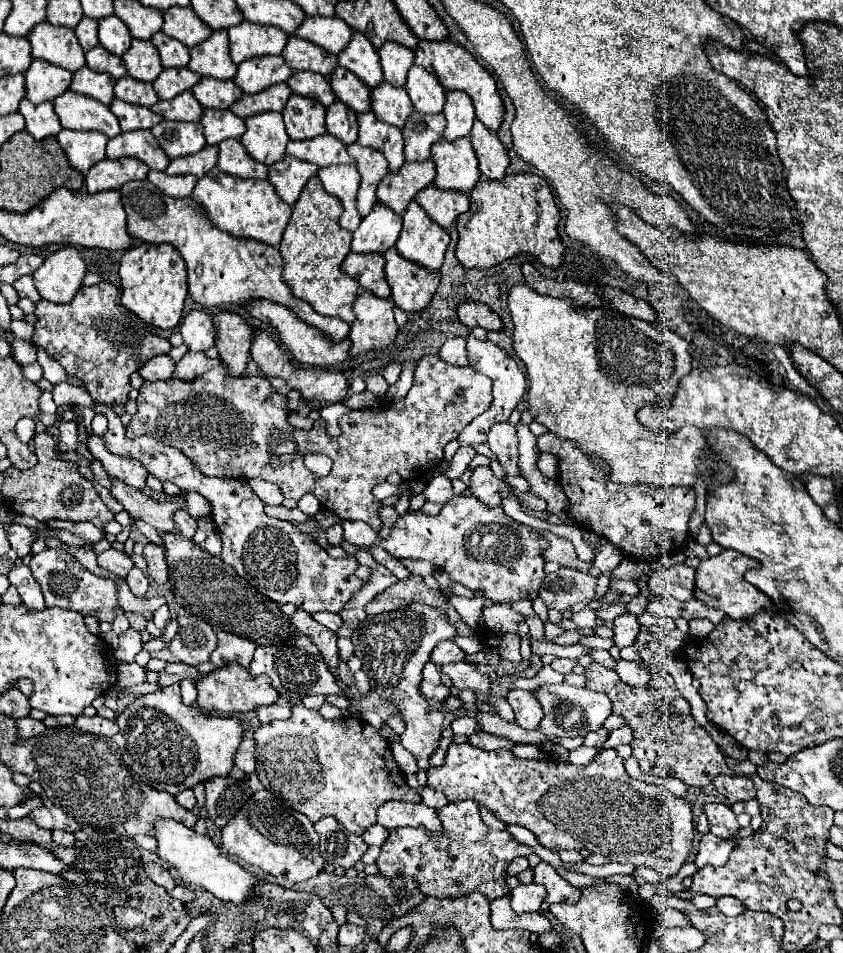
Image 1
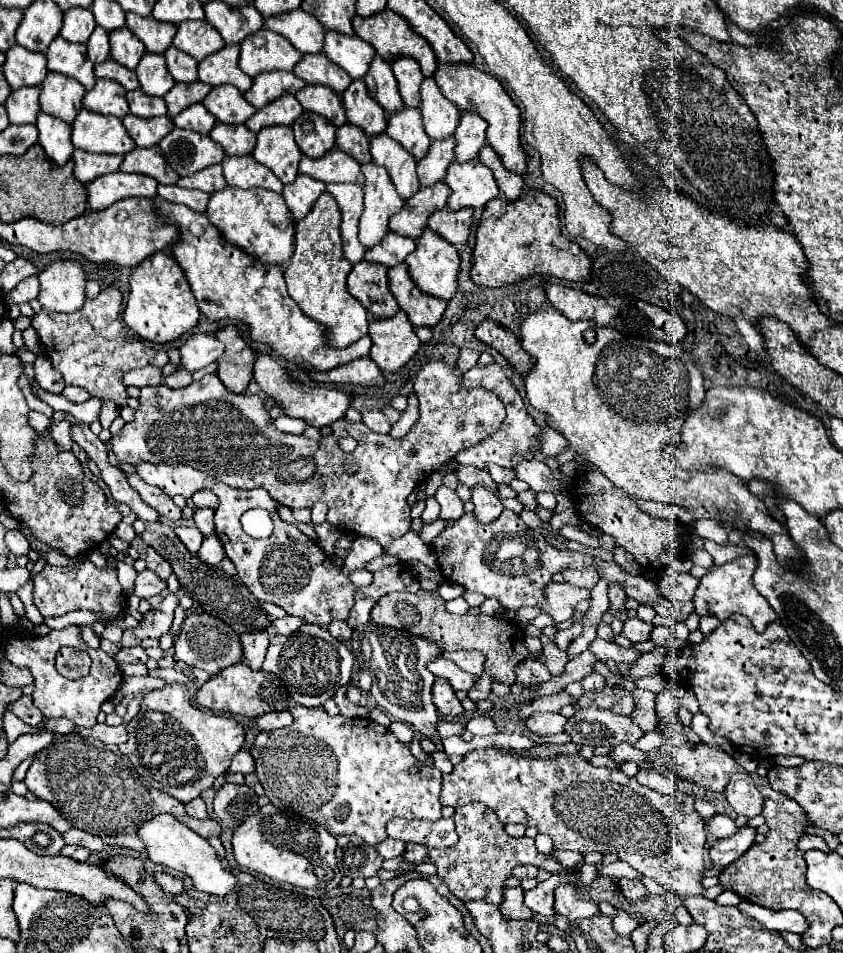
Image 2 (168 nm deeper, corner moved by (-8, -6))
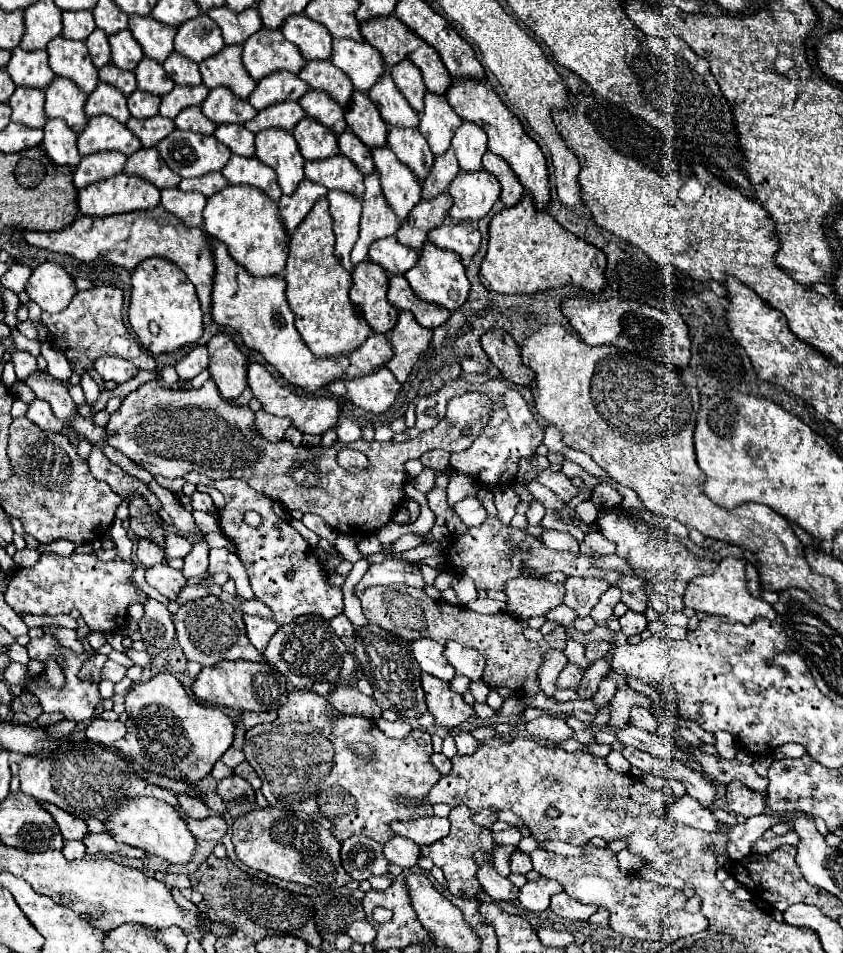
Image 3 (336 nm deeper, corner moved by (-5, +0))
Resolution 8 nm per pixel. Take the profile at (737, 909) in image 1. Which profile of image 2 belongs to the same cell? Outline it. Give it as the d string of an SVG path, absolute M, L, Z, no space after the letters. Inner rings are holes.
M744 900L738 908L770 930L778 930L778 932L788 930L788 932L794 932L794 934L804 934L808 930L808 920L796 910L774 912L774 910L768 910L768 908L760 908L758 904L752 904L748 900Z

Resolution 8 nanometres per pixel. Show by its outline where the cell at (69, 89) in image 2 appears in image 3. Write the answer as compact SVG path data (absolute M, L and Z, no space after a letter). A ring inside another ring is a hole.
M55 76L53 82L45 88L45 114L47 118L61 118L73 128L75 132L81 132L87 116L83 112L87 94L81 94L77 90L77 84L69 82L69 78Z

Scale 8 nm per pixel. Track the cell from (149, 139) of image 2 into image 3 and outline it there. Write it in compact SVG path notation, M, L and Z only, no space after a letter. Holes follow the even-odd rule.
M161 114L149 118L149 120L135 120L129 118L129 122L125 124L139 140L145 148L155 146L159 140L163 140L165 136L169 136L175 130L173 120L169 118L161 118Z

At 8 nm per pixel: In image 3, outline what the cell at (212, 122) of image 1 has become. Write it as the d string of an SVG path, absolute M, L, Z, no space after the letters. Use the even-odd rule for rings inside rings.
M219 124L213 136L221 144L229 146L233 154L247 156L247 158L255 154L255 146L253 146L255 134L249 132L249 130L245 130L243 124Z

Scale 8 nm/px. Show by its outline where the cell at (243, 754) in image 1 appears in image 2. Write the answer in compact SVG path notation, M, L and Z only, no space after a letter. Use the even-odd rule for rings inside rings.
M240 750L240 752L232 758L232 764L230 764L228 772L242 772L242 774L254 772L254 760L252 760L250 752L248 752L248 750Z

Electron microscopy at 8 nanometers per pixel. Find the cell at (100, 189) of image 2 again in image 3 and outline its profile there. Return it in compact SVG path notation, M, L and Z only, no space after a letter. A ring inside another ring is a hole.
M125 172L79 190L81 214L111 216L131 210L149 210L159 204L159 190L139 176Z

